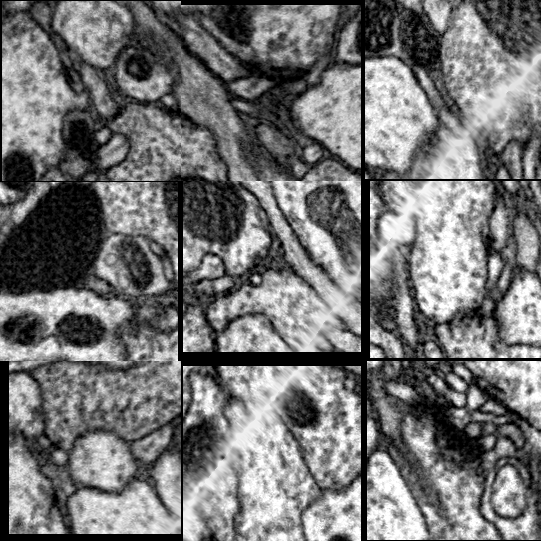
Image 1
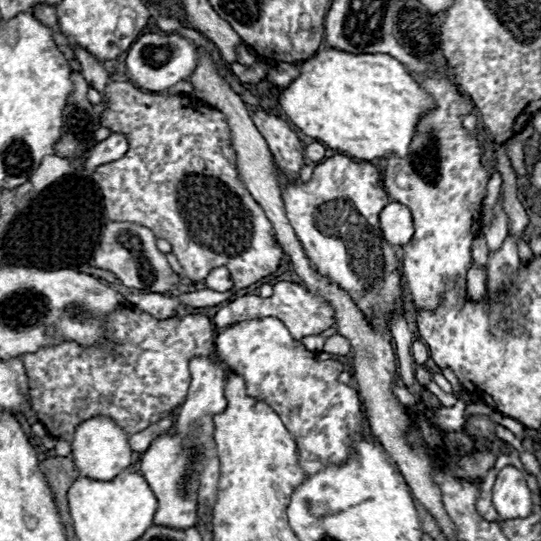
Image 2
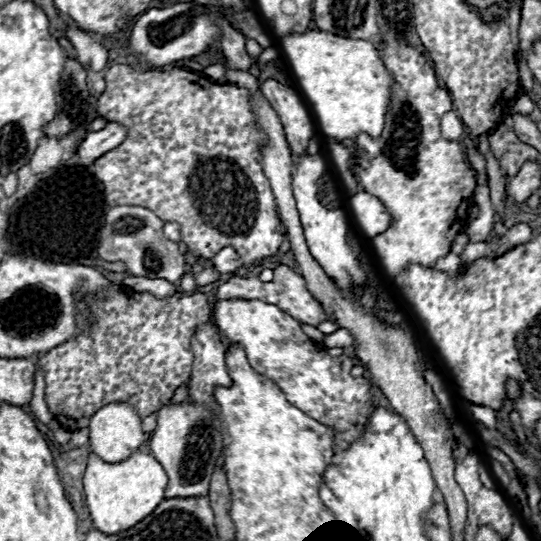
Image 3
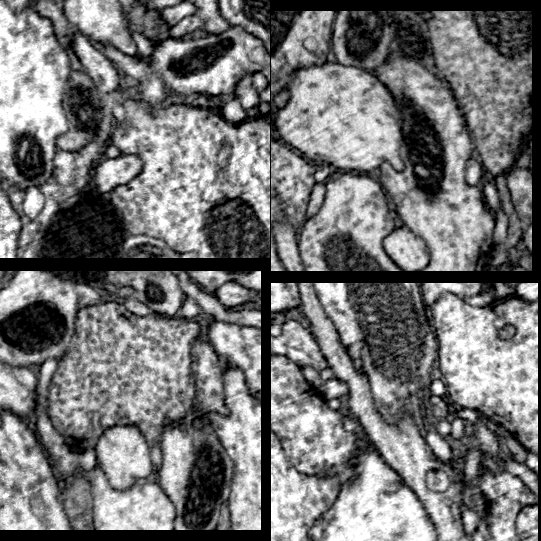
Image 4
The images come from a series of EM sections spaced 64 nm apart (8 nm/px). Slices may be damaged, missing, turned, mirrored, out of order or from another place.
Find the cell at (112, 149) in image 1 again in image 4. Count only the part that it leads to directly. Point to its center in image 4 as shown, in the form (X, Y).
(112, 173)

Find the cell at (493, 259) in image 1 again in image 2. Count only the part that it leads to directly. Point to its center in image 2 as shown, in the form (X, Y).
(479, 253)

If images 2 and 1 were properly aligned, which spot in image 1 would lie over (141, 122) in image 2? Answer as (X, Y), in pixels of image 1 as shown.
(135, 129)

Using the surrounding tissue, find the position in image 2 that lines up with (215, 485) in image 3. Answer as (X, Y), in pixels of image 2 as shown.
(201, 509)

